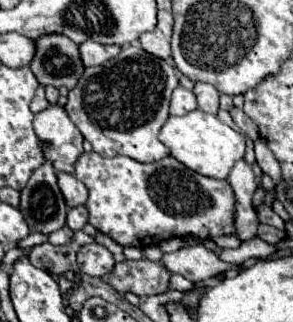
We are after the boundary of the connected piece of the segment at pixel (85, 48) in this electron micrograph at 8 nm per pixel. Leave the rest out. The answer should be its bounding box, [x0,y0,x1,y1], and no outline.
[79,41,121,67]

